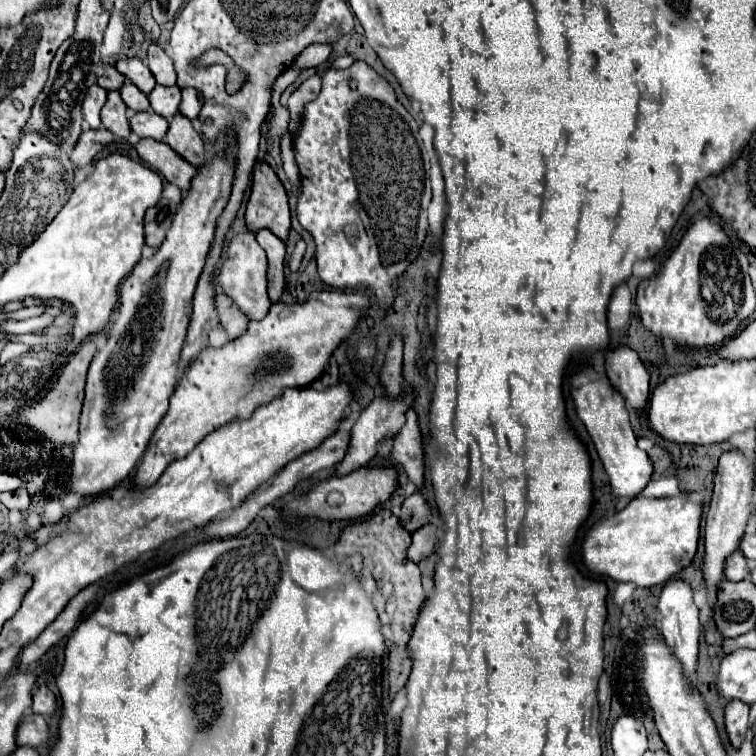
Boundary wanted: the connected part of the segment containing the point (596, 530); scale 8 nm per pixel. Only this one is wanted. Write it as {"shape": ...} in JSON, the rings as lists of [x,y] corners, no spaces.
{"shape":[[[686,493],[664,499],[638,495],[626,509],[612,517],[604,517],[586,533],[582,557],[595,576],[612,577],[620,583],[632,581],[638,587],[662,585],[692,563],[698,551],[700,521],[702,503],[688,501]]]}

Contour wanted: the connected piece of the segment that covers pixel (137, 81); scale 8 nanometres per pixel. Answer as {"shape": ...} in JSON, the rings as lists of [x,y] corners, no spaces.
{"shape":[[[122,59],[116,63],[116,69],[128,77],[140,91],[144,91],[146,95],[156,87],[156,79],[152,75],[152,71],[140,61],[140,59]]]}

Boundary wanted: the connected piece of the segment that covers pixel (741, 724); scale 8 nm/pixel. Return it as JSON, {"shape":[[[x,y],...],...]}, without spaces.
{"shape":[[[732,699],[726,703],[726,731],[730,737],[730,743],[738,749],[746,729],[748,729],[748,711],[750,707],[738,699]]]}

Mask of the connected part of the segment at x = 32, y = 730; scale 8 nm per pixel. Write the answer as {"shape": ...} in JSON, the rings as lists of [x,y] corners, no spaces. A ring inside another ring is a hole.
{"shape":[[[26,713],[24,721],[18,729],[18,735],[16,735],[16,743],[36,749],[48,741],[50,741],[50,731],[48,731],[48,723],[44,721],[44,717]]]}

